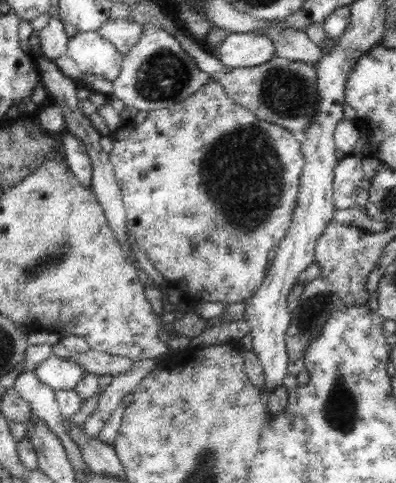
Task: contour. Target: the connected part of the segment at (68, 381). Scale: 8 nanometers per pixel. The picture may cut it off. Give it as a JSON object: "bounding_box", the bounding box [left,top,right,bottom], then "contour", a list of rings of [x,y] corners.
{"bounding_box":[34,353,87,390],"contour":[[[52,353],[34,371],[38,379],[56,390],[74,390],[87,371],[76,362]]]}

